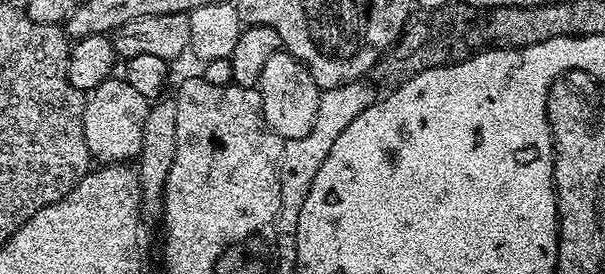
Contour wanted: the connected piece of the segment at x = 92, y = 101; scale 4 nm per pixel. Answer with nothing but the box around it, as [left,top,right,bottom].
[84,79,151,163]

